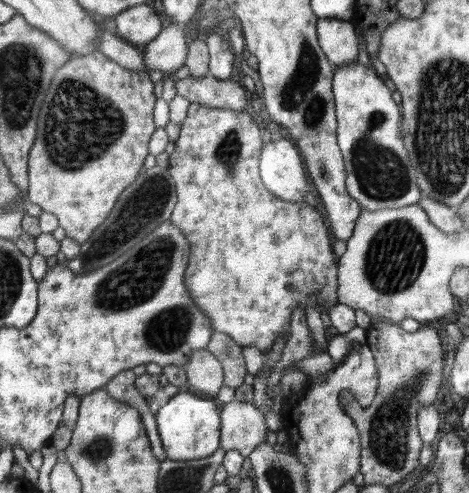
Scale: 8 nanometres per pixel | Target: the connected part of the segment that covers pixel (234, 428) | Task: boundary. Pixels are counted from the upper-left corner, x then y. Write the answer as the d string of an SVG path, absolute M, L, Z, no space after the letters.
M232 401L220 405L219 446L226 451L238 451L245 458L266 441L268 426L264 412L252 402Z

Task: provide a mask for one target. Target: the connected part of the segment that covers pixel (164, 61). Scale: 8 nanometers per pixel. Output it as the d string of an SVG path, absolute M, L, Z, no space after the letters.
M176 23L166 26L152 42L141 47L146 70L155 77L176 72L185 65L188 40L186 30Z

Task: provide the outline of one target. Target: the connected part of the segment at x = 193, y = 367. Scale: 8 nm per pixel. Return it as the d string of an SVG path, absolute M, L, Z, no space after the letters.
M207 348L192 351L190 359L183 366L188 378L188 389L202 392L216 399L222 385L224 372L221 362Z

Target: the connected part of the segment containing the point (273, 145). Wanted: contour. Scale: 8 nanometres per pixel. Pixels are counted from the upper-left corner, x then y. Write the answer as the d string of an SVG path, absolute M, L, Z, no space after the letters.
M286 136L281 141L270 141L262 145L260 151L260 176L264 186L287 204L304 201L304 195L310 188L309 175L303 164L303 159L293 140Z

